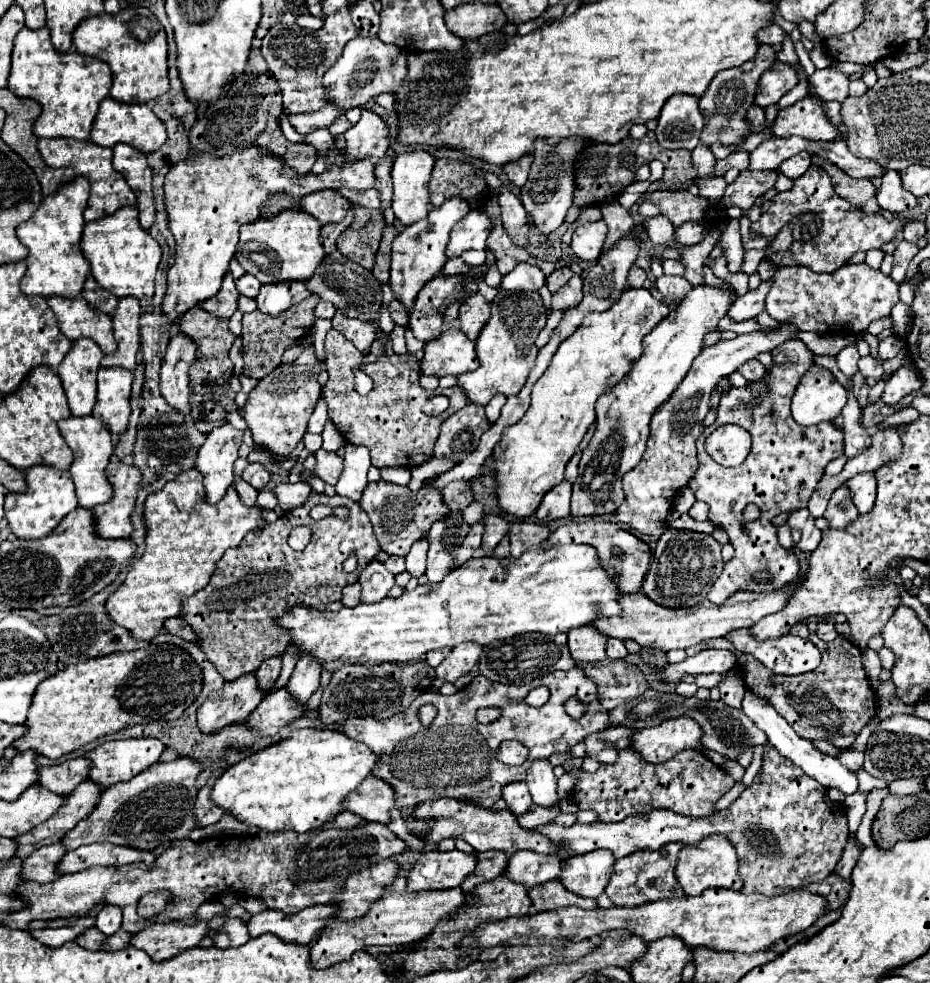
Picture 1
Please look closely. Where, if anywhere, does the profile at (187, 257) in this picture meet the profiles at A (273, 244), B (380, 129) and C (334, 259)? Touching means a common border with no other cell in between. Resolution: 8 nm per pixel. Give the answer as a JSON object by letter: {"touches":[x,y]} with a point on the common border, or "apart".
{"A":{"touches":[238,234]},"B":{"touches":[354,159]},"C":"apart"}

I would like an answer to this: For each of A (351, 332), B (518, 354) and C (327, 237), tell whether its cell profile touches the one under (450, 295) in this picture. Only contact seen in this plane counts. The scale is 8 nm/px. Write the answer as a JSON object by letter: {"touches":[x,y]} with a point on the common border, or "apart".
{"A":"apart","B":"apart","C":"apart"}

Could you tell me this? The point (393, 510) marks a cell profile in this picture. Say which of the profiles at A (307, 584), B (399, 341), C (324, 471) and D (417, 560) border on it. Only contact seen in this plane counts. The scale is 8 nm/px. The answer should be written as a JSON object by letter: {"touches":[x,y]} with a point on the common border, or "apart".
{"A":{"touches":[371,525]},"B":"apart","C":"apart","D":{"touches":[413,544]}}

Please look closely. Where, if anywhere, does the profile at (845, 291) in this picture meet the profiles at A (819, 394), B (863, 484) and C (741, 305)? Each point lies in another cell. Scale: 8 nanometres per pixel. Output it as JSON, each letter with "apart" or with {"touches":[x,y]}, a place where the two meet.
{"A":"apart","B":"apart","C":{"touches":[767,292]}}

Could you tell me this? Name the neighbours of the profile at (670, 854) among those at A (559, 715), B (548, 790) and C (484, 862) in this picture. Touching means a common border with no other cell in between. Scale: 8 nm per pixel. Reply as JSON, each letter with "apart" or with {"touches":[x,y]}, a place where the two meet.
{"A":"apart","B":"apart","C":"apart"}

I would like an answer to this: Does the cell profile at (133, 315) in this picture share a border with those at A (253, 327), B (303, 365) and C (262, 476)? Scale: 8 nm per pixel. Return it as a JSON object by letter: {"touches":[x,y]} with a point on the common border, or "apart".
{"A":"apart","B":"apart","C":"apart"}

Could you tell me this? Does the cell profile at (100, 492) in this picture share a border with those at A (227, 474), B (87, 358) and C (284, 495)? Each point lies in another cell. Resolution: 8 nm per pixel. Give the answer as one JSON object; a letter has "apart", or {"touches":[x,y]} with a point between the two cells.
{"A":"apart","B":{"touches":[82,415]},"C":"apart"}

